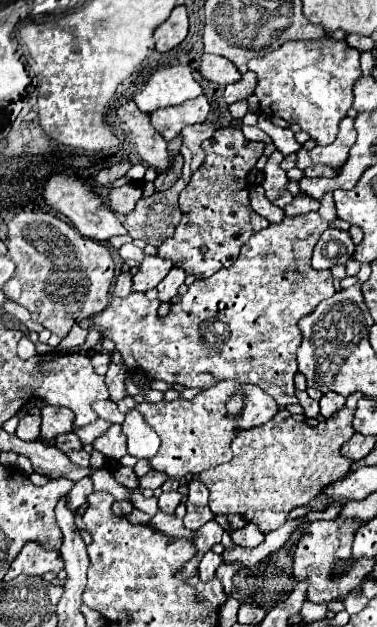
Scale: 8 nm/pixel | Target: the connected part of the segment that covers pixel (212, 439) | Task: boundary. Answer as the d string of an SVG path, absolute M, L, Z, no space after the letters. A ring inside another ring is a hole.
M229 379L229 381L215 383L211 389L199 393L197 397L193 397L189 401L187 399L159 401L159 403L145 401L145 403L137 405L137 411L145 417L145 421L163 439L159 453L151 459L153 469L167 473L171 479L181 479L181 477L187 477L189 473L199 475L201 471L229 463L233 459L231 441L235 439L237 431L265 425L267 421L271 421L277 415L279 405L273 401L273 397L269 397L257 385L239 383L239 381ZM235 393L245 395L245 405L237 419L229 419L225 403Z

